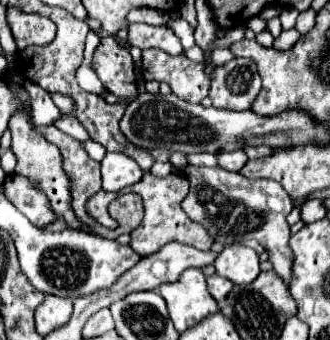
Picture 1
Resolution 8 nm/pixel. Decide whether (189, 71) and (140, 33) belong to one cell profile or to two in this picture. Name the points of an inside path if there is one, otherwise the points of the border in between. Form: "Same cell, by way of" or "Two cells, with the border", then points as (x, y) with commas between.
Two cells, with the border (142, 51), (151, 48), (156, 48), (159, 50), (164, 50), (167, 54), (170, 55), (181, 55), (183, 53)

